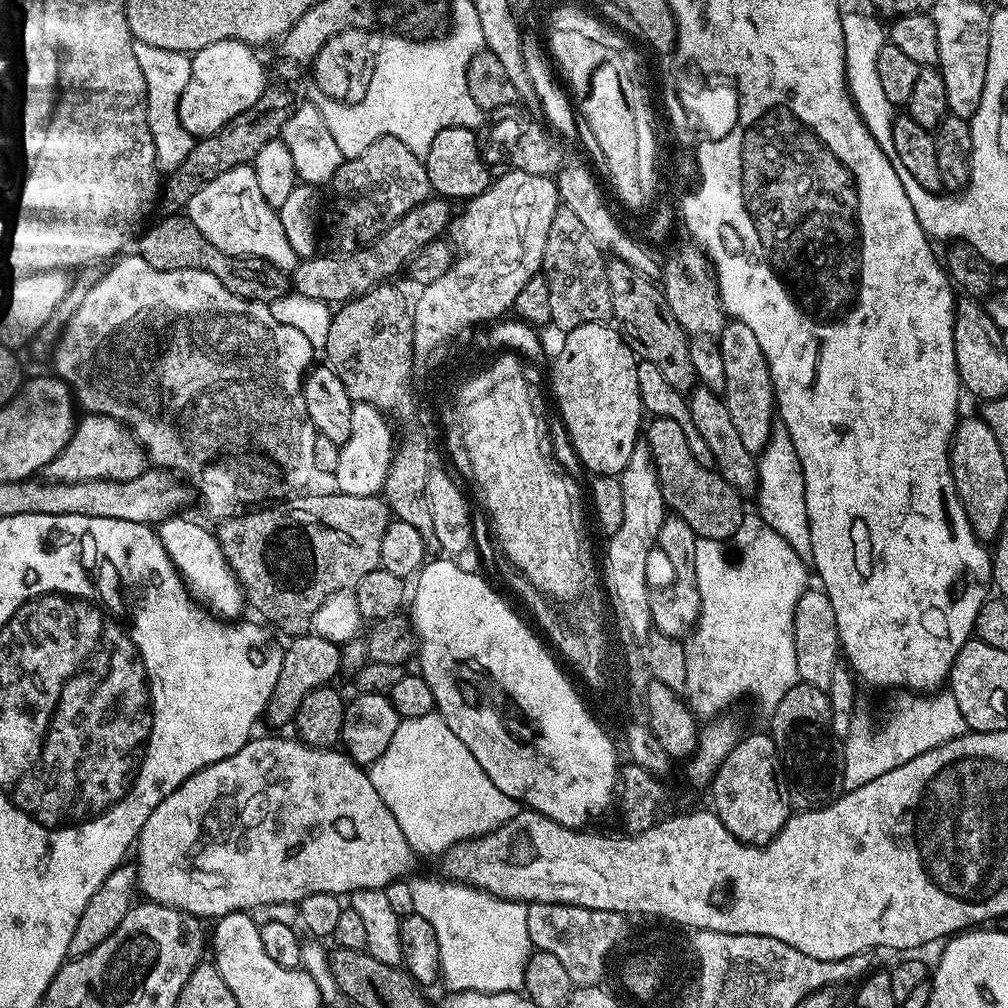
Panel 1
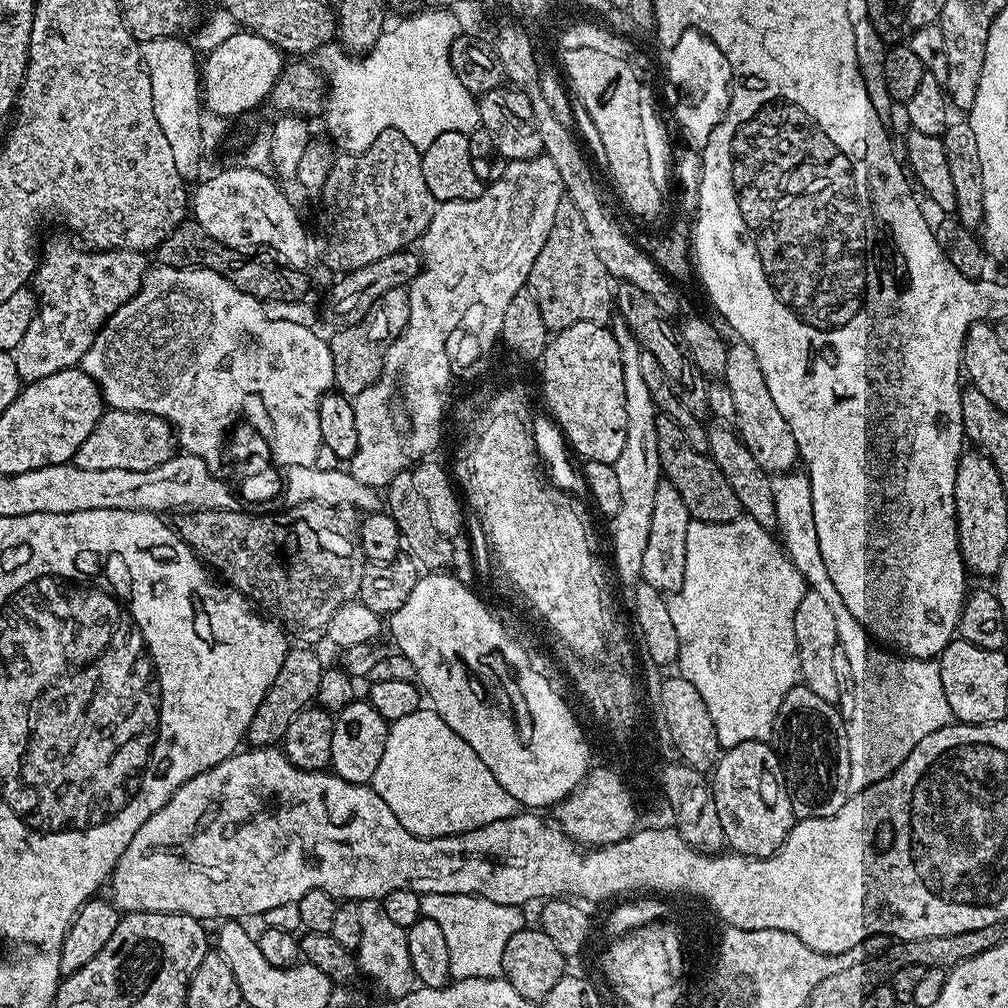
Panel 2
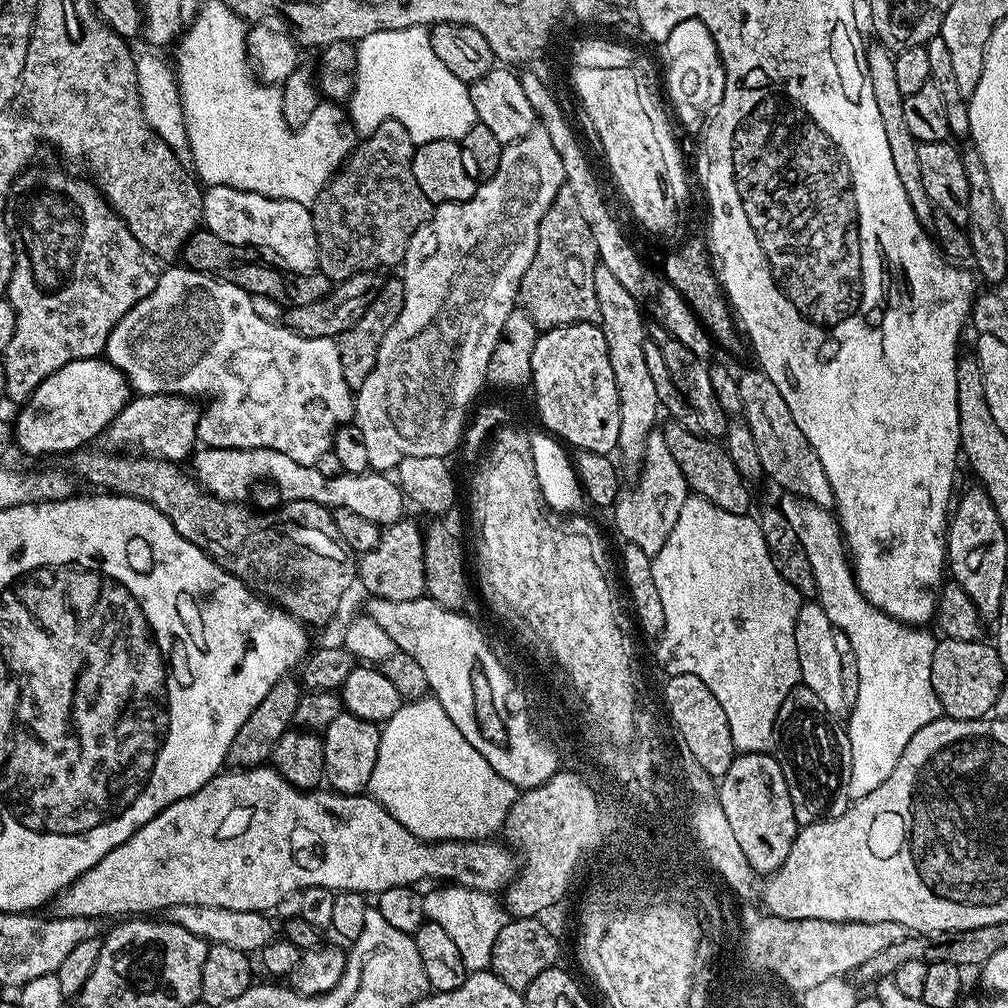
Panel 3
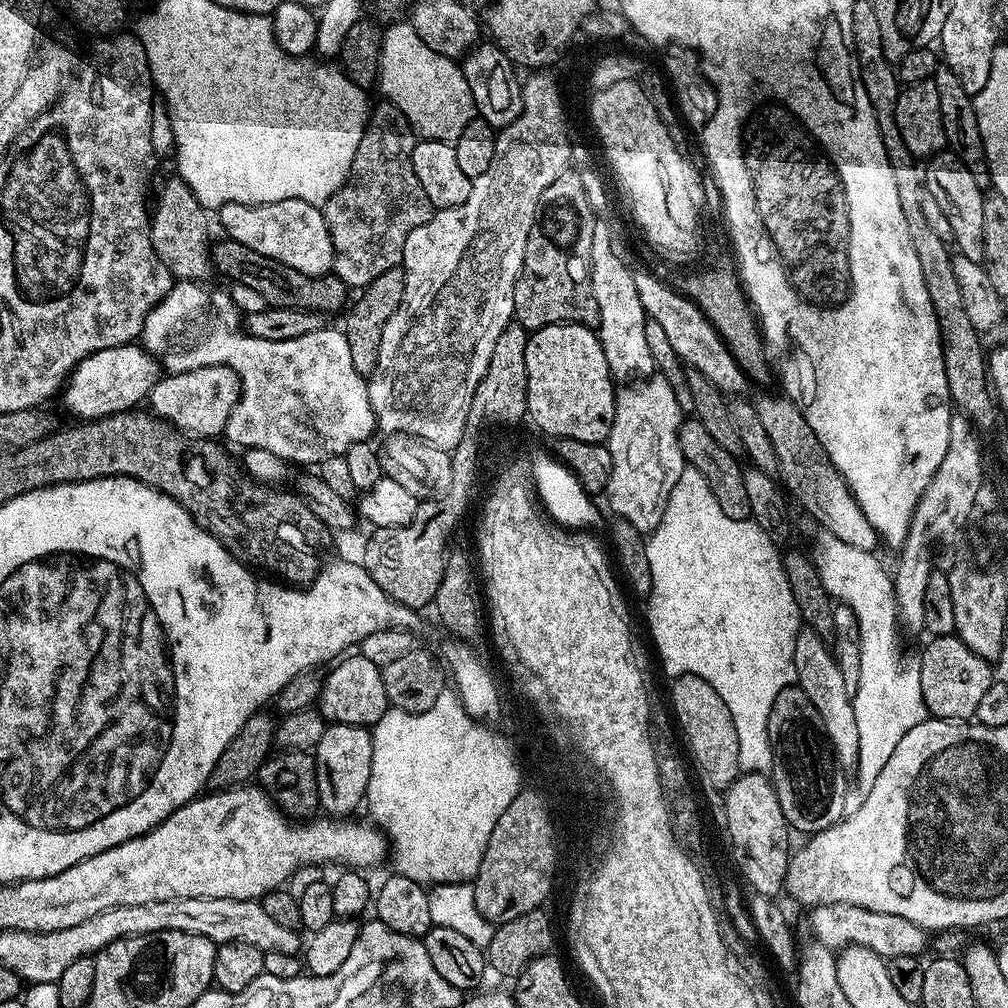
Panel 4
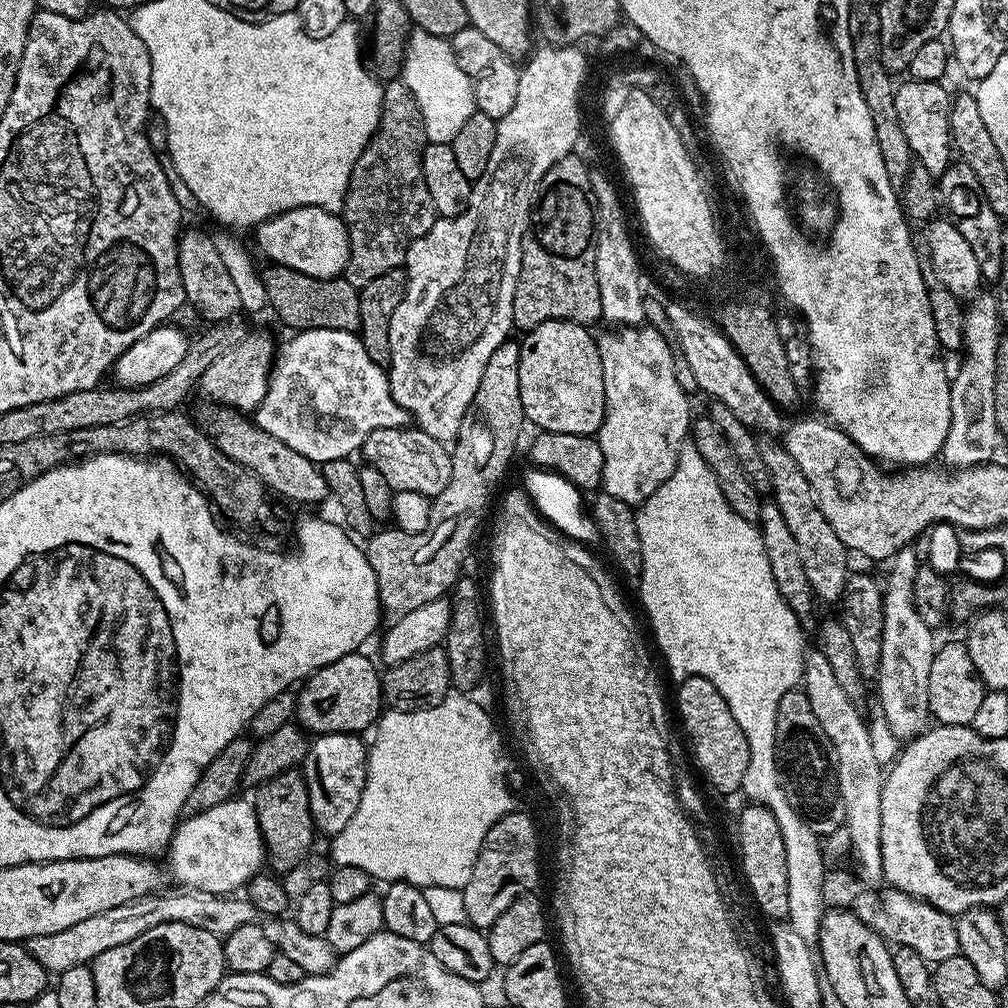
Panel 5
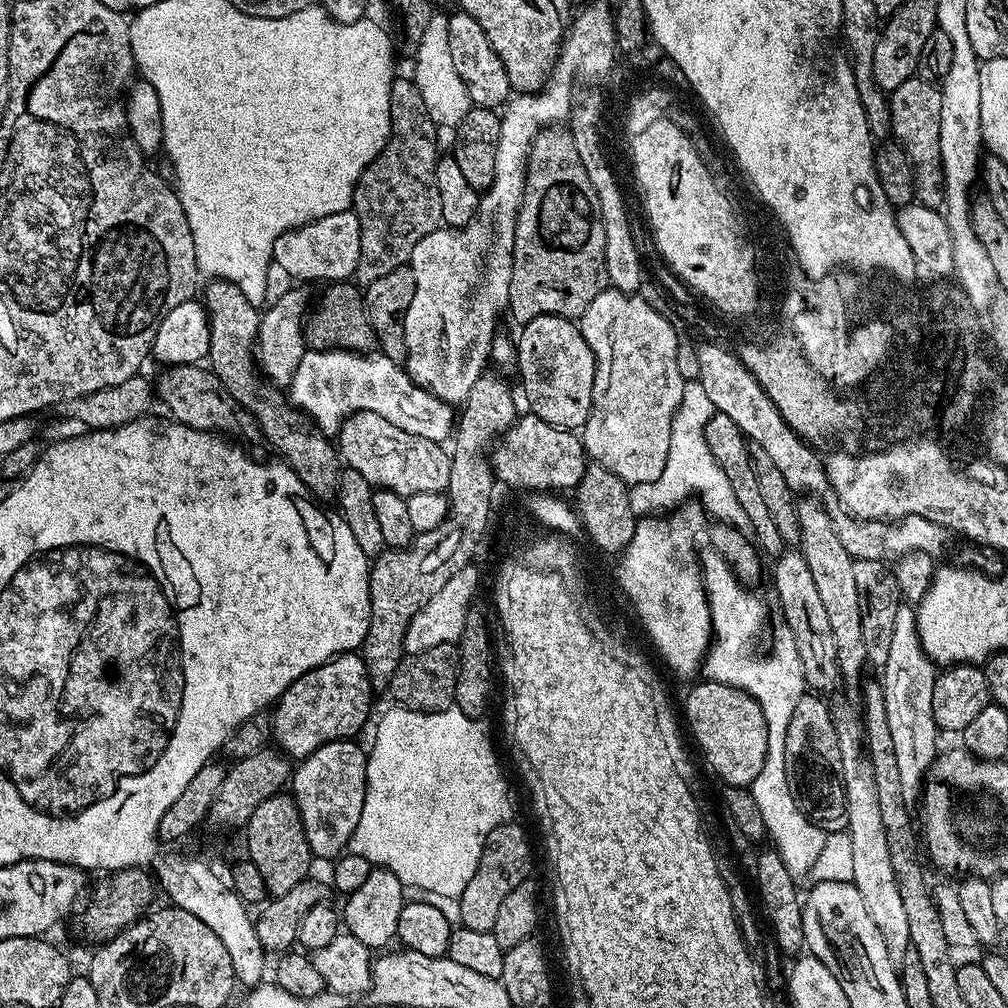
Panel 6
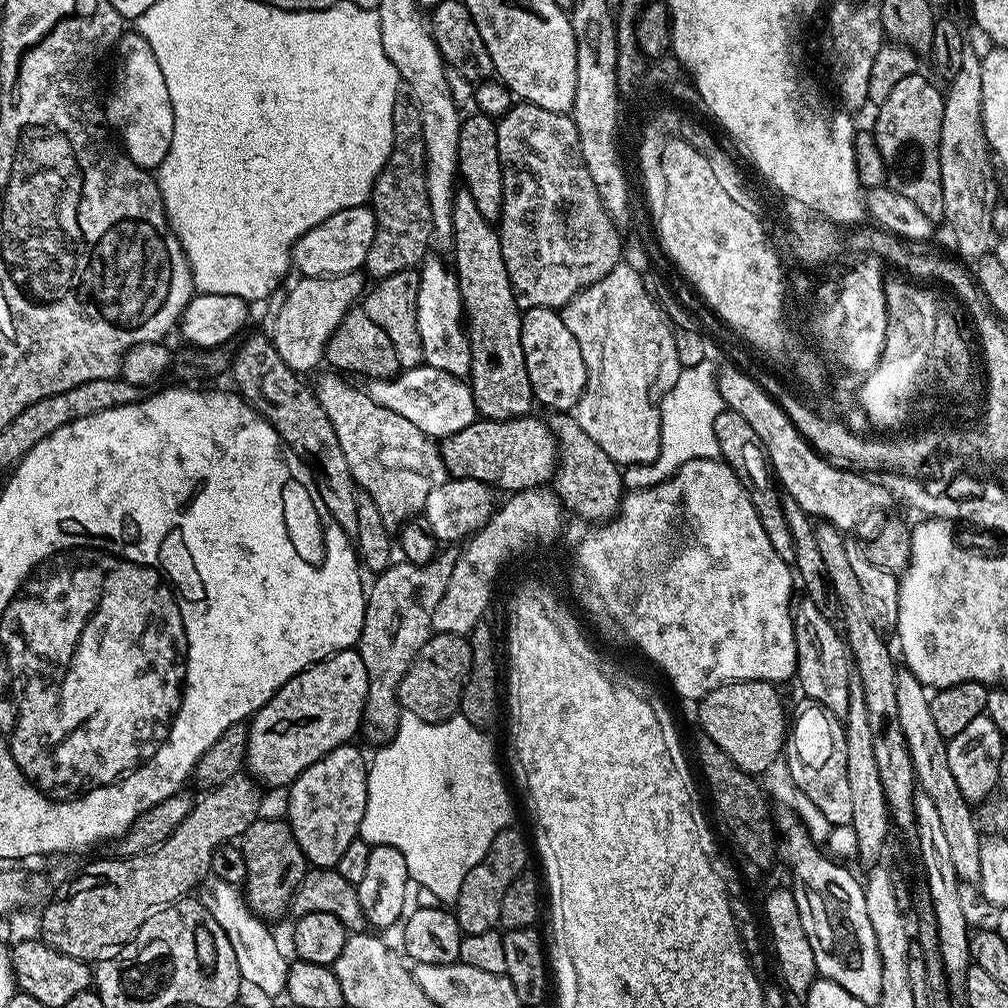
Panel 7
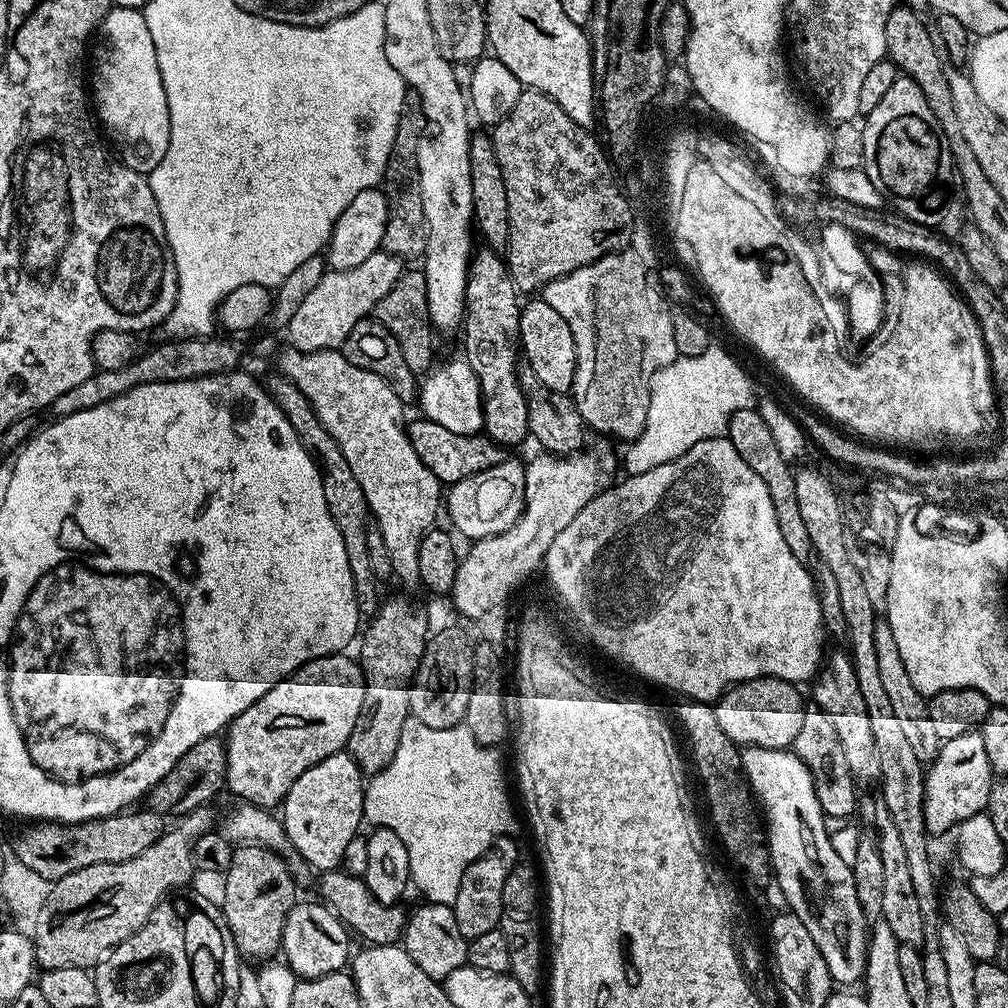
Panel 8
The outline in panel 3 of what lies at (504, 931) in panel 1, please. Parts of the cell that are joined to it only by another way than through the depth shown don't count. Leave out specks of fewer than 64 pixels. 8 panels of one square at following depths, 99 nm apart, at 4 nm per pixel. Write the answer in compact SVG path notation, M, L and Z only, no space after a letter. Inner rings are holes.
M448 886L445 889L445 892L423 893L424 915L431 923L442 926L446 934L450 934L469 973L485 971L492 962L494 938L498 938L498 930L502 930L502 926L508 923L510 917L503 903L495 895L474 892L459 886Z

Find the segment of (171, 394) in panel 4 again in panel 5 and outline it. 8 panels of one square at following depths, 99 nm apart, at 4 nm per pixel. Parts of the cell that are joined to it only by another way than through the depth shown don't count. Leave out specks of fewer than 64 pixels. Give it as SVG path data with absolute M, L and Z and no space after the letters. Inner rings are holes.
M253 331L238 346L226 350L210 367L202 374L198 383L198 392L206 399L212 400L217 405L226 408L235 408L237 412L245 414L255 413L256 408L266 398L268 378L274 367L274 348L272 352L272 340L264 332Z

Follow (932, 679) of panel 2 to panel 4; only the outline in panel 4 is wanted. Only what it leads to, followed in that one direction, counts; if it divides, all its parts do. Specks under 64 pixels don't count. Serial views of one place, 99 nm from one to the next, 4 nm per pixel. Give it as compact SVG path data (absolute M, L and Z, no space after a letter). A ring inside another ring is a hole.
M823 530L817 533L814 559L822 586L826 586L833 601L854 610L860 630L862 671L858 677L858 694L852 696L854 719L858 721L859 752L854 769L855 775L858 774L858 788L853 787L848 793L849 805L856 807L866 800L898 742L914 726L929 719L930 713L922 696L919 659L915 655L907 656L900 645L902 627L889 569L884 569L875 551L858 550L858 546L850 546L850 542L842 542L842 538Z

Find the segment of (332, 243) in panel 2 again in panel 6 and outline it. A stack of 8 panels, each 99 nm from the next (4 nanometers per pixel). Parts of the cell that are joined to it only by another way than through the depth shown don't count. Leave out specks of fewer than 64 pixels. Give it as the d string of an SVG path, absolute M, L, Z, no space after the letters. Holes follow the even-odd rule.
M393 79L390 122L392 133L386 146L378 158L366 166L352 195L351 211L356 213L362 230L362 246L354 277L360 286L378 282L378 278L390 274L390 270L405 267L412 259L414 246L442 224L442 202L438 202L438 186L434 182L438 126L430 118L430 110L426 110L422 90L418 90L415 79Z

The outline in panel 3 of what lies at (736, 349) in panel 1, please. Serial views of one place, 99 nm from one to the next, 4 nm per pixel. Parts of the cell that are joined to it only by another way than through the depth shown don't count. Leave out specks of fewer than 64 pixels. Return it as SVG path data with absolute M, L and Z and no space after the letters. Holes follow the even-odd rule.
M762 370L739 373L740 393L744 407L742 419L750 426L750 434L754 434L754 443L758 445L758 459L762 462L762 470L767 479L772 479L785 493L801 496L810 502L826 509L833 507L832 487L822 470L822 462L818 462L818 454L806 442L806 434L798 430L794 418L790 414L790 406L786 406L786 398L778 394L778 386L770 382L770 378Z

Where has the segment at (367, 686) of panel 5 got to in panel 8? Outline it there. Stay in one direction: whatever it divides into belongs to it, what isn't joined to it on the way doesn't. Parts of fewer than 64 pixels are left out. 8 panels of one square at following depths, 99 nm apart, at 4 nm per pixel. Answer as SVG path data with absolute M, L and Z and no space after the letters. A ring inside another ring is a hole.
M348 654L323 656L302 665L297 672L278 682L254 706L246 706L226 729L228 745L227 791L233 792L245 804L256 804L269 810L283 805L286 794L310 766L330 758L330 754L345 751L348 739L364 705L364 671Z

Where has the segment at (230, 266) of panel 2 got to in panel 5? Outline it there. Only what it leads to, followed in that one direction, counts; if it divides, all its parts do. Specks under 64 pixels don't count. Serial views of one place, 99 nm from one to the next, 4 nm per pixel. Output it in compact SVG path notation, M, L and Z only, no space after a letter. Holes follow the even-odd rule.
M268 266L268 269L263 269L262 279L264 282L264 289L268 295L268 308L271 311L276 311L276 316L291 330L303 330L306 328L313 328L314 330L346 330L347 332L359 333L360 330L360 293L354 287L350 286L350 282L345 280L343 276L335 276L334 278L310 278L310 274L302 274L298 270L290 270L289 268L281 268L279 266Z

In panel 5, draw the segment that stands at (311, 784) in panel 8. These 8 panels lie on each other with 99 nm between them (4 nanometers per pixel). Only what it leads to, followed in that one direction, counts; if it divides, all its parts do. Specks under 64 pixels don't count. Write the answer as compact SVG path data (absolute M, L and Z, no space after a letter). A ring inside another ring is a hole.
M325 732L317 735L308 745L308 753L302 765L306 790L310 794L310 814L317 833L325 832L328 838L346 830L346 822L354 818L354 810L358 810L358 802L362 802L362 790L368 777L369 745L363 744L359 735L350 732Z

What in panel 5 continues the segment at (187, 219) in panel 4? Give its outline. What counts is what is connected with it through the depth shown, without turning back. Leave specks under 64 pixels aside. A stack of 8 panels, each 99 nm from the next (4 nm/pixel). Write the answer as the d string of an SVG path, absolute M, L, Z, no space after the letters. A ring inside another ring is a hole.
M192 228L181 231L176 246L178 254L178 270L182 278L182 286L184 287L184 298L189 305L196 304L196 308L205 316L206 319L212 320L208 322L223 322L233 319L241 311L240 295L238 294L238 286L234 286L234 278L230 278L230 270L226 270L226 262L224 261L223 251L207 236L204 232Z

